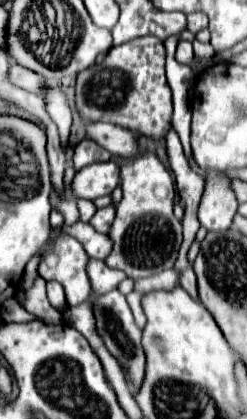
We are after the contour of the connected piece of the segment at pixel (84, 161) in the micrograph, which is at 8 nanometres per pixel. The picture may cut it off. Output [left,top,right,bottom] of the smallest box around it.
[74,138,110,170]

